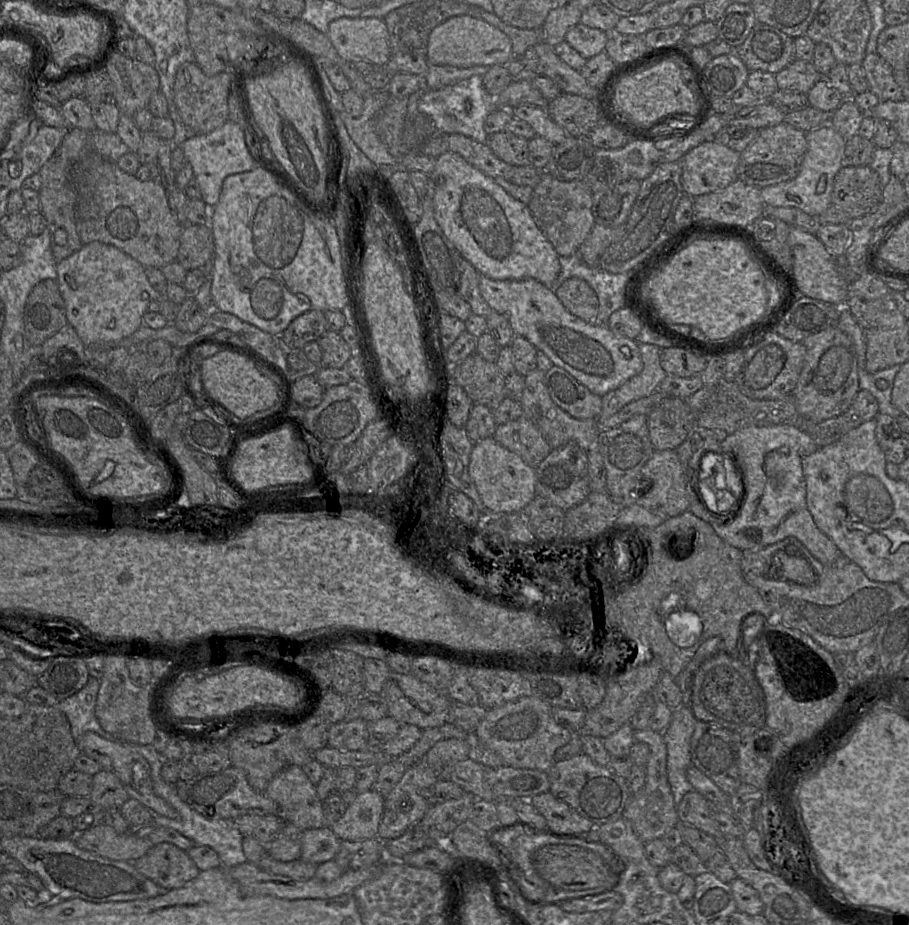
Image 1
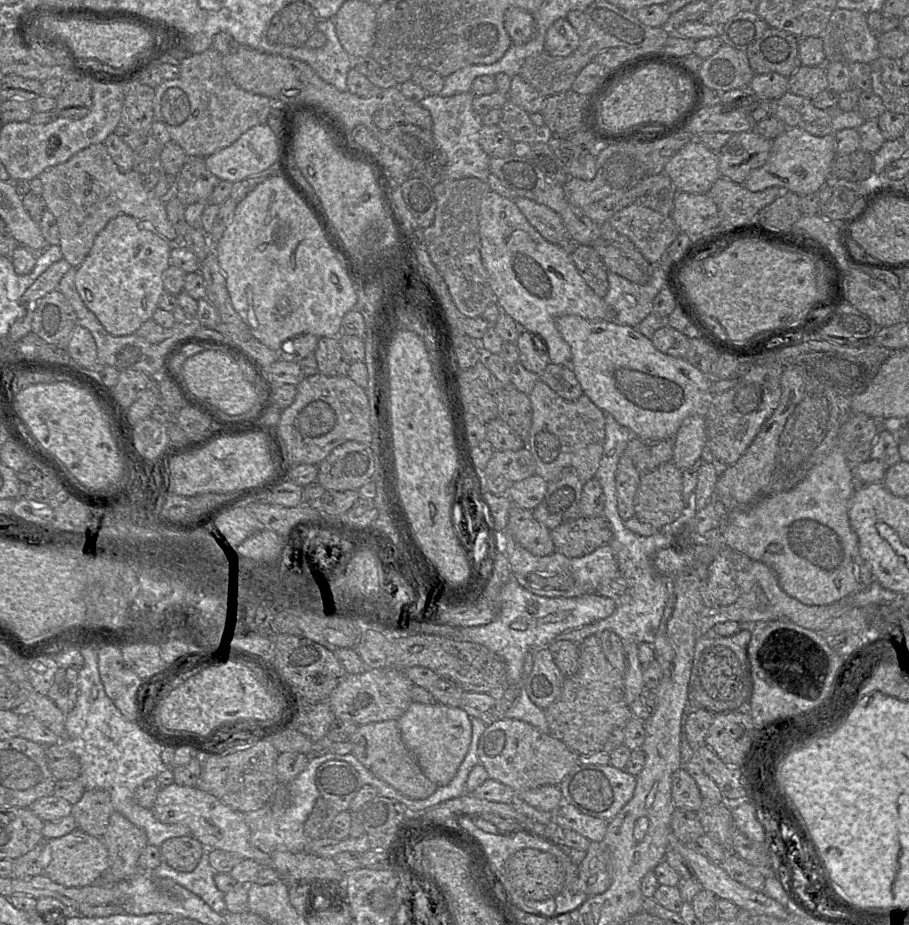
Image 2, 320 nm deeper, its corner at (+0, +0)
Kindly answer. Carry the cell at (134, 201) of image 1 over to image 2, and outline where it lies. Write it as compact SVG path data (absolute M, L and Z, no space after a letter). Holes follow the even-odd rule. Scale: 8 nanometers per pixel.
M104 143L92 144L80 150L67 161L48 167L38 177L42 183L41 197L45 208L56 219L63 259L72 267L78 267L84 261L98 233L119 215L131 216L166 241L179 243L165 204L154 195L153 190L143 187L139 173L134 170L121 171Z

